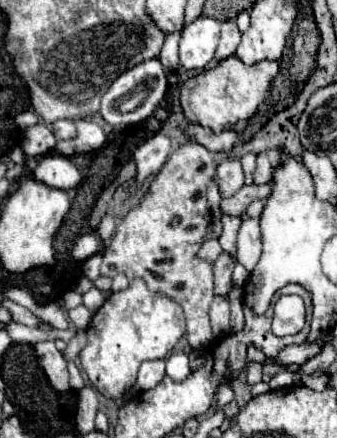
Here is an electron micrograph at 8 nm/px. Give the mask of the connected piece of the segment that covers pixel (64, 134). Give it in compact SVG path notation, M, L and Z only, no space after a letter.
M61 119L61 121L55 121L51 125L53 129L53 135L57 139L73 139L77 133L75 133L75 123L73 121L67 121L67 119Z

